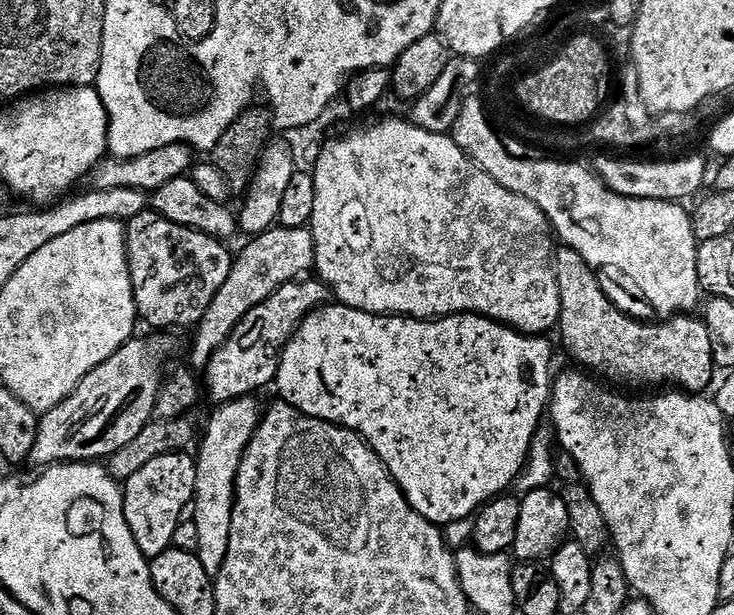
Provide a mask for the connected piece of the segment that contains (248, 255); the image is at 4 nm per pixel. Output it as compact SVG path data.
M274 226L247 242L240 256L238 254L235 257L226 282L218 290L211 305L195 327L196 334L192 342L191 361L189 360L195 371L202 372L208 367L210 358L228 341L238 322L250 310L268 300L287 283L307 275L315 267L316 251L309 227L288 229Z

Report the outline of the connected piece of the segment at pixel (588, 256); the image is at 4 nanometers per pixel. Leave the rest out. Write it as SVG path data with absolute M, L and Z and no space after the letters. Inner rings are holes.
M588 184L588 188L584 188L584 204L576 204L576 212L580 212L580 232L576 232L576 228L568 224L568 216L572 216L572 200L568 200L568 208L564 208L564 200L560 200L560 204L548 204L545 214L552 221L555 235L559 239L561 236L568 243L565 245L571 251L578 252L592 269L617 268L622 275L629 276L633 286L652 303L653 310L660 315L657 317L671 318L695 313L702 304L698 276L698 241L693 217L684 208L683 203L670 200L623 198L618 193L611 192L606 185L603 188L592 188L592 184Z

